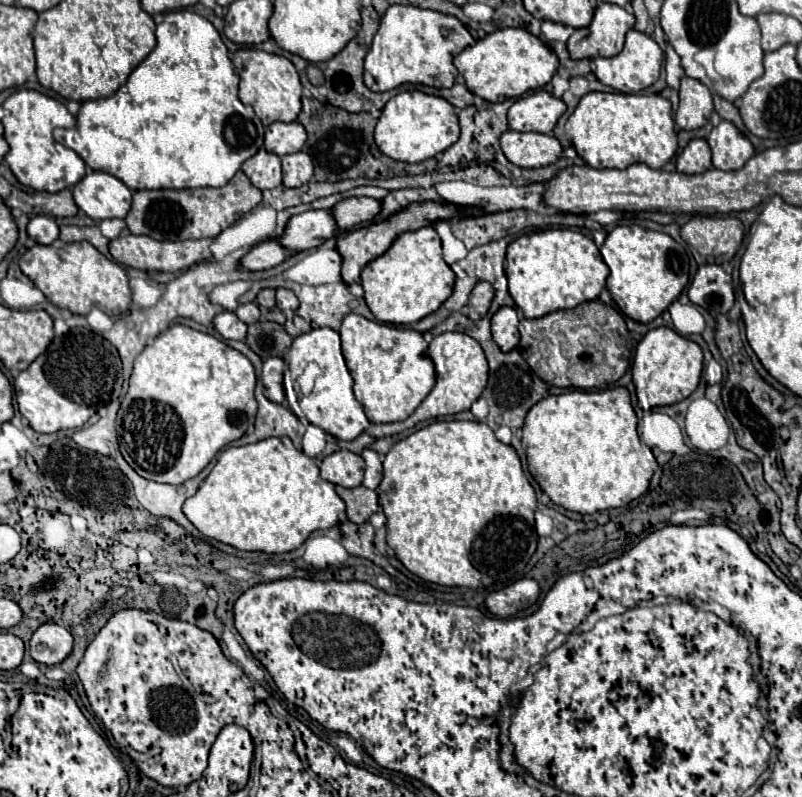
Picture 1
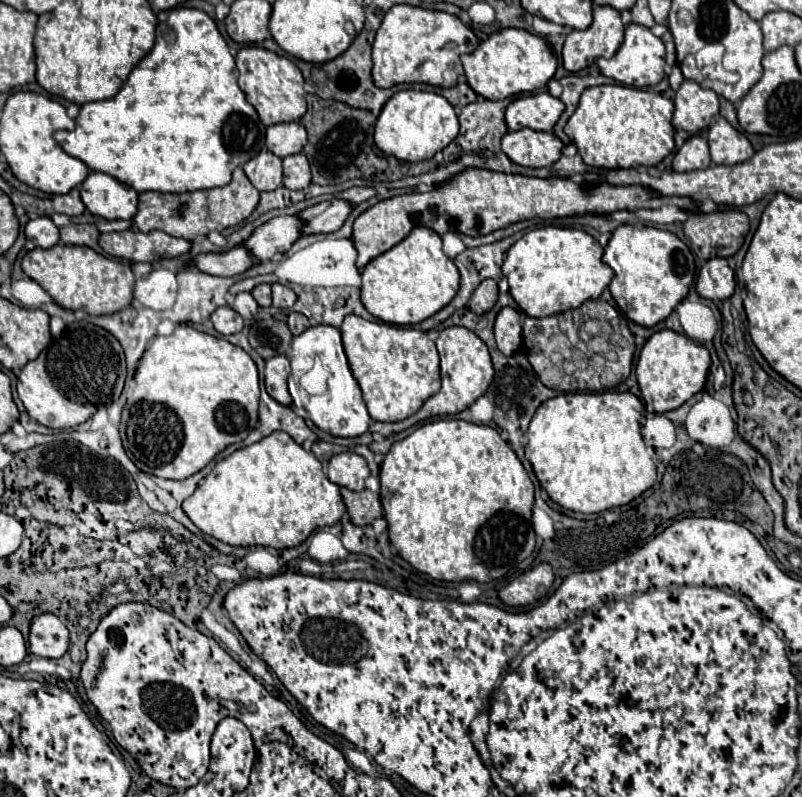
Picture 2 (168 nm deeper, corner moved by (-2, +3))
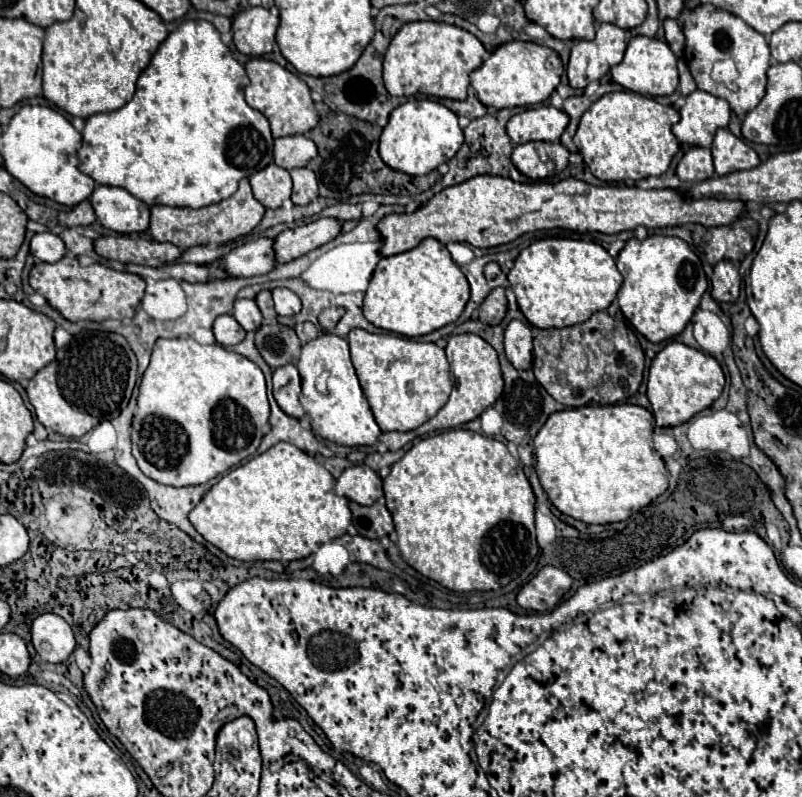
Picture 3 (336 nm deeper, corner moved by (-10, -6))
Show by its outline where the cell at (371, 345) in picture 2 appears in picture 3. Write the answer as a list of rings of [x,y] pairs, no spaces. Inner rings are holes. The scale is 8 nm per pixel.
[[[352,330],[348,334],[348,344],[350,344],[350,354],[352,354],[352,364],[356,368],[360,386],[370,402],[370,408],[374,412],[374,418],[380,426],[382,432],[386,430],[400,430],[408,432],[424,422],[428,422],[448,400],[452,382],[450,382],[450,366],[446,360],[446,354],[440,346],[432,342],[416,342],[404,336],[394,336],[392,332],[370,333],[366,330]]]

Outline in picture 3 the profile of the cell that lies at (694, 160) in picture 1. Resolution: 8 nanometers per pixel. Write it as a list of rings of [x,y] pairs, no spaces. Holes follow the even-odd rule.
[[[690,148],[684,158],[678,162],[676,176],[686,184],[704,182],[714,176],[712,154],[708,148]]]

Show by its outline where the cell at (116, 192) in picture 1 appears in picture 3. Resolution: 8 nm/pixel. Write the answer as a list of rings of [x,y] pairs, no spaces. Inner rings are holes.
[[[96,186],[90,196],[98,222],[118,234],[144,232],[150,224],[150,206],[124,188]]]

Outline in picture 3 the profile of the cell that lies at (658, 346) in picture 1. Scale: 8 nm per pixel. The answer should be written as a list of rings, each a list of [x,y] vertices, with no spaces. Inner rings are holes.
[[[670,342],[650,364],[648,400],[652,404],[657,427],[674,427],[688,422],[698,412],[712,406],[724,390],[724,372],[714,356],[690,348],[682,342]]]

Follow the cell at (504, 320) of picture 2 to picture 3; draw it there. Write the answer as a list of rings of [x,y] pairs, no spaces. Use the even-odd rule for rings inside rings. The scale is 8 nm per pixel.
[[[512,320],[504,334],[506,356],[516,370],[532,368],[532,328],[520,320]]]

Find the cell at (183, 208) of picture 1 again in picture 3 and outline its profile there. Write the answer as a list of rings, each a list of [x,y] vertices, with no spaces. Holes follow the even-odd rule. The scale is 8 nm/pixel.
[[[240,180],[240,188],[226,200],[194,210],[194,208],[172,208],[172,206],[154,206],[152,218],[150,218],[150,234],[158,242],[170,242],[180,244],[184,248],[198,246],[198,244],[226,244],[240,236],[250,234],[262,220],[266,208],[252,196],[252,188],[248,180]]]

